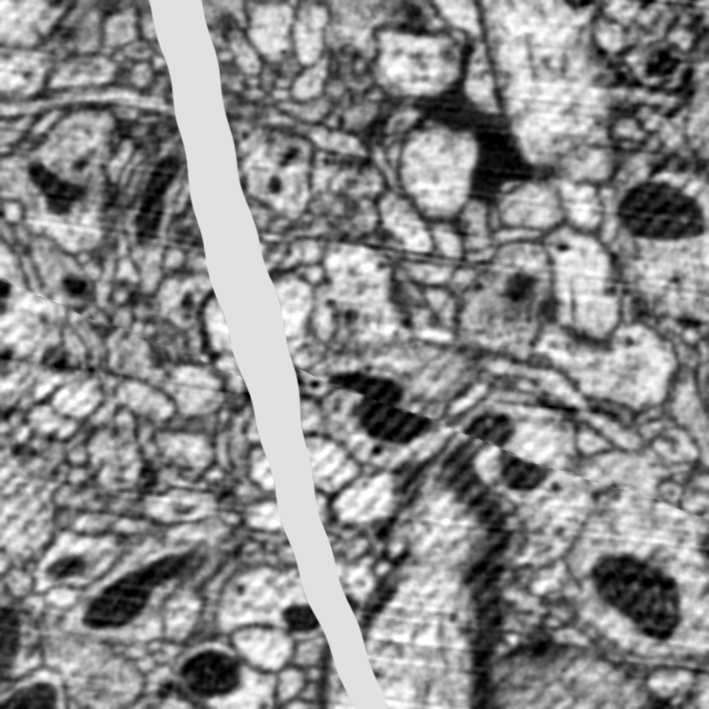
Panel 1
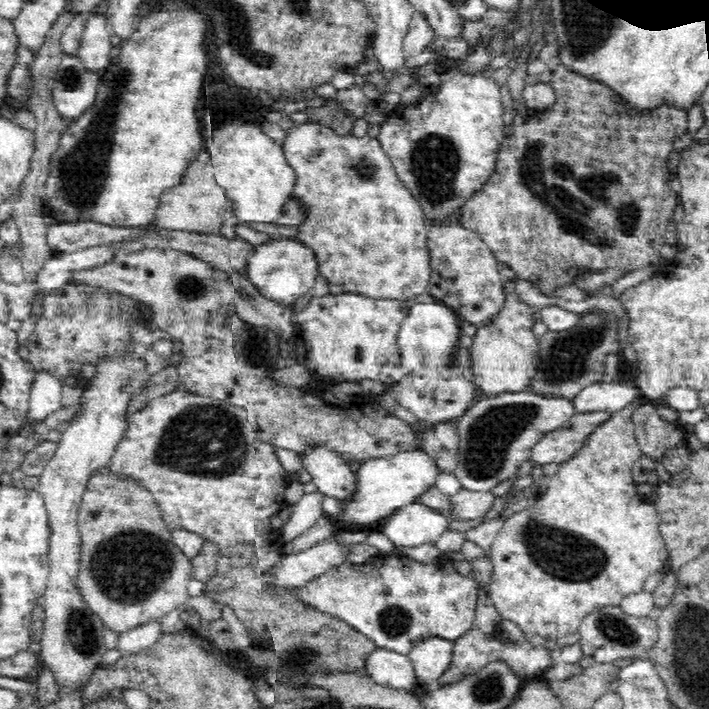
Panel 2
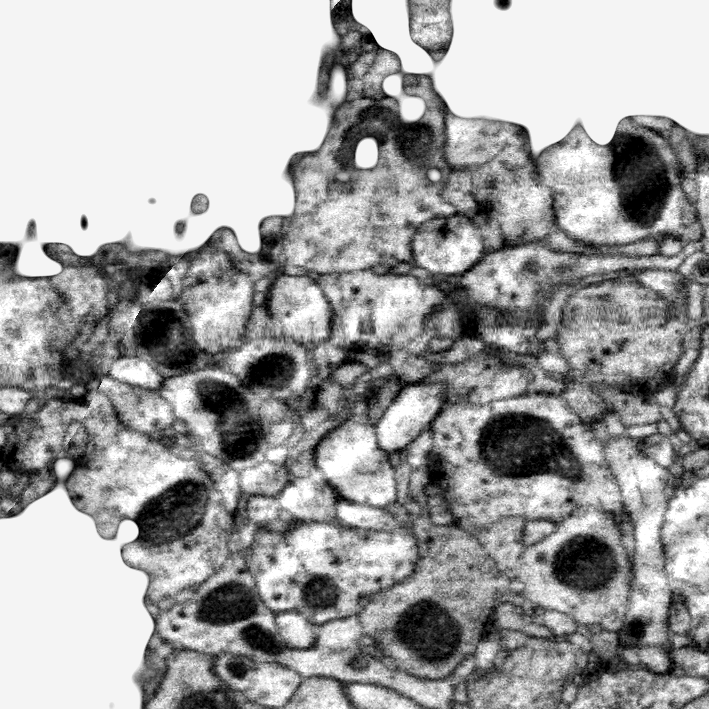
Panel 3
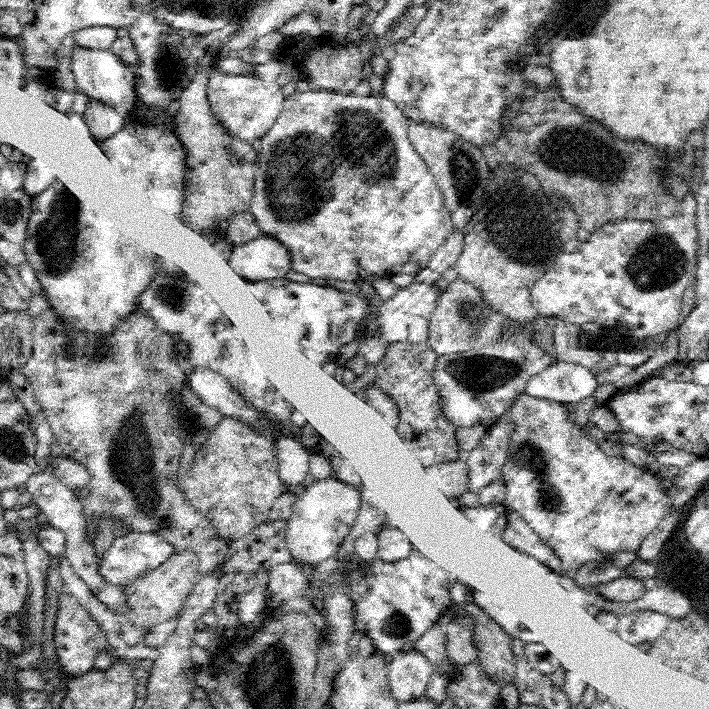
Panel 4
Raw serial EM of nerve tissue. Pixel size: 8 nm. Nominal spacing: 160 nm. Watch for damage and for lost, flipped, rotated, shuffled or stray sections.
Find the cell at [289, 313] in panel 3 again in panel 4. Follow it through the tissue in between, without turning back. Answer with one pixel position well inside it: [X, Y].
[402, 320]

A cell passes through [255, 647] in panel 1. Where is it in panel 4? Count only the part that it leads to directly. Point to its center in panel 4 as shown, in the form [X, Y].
[409, 673]

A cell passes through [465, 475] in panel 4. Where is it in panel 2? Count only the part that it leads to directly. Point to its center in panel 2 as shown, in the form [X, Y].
[463, 505]

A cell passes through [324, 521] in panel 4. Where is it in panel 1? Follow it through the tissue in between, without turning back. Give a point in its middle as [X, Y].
[326, 464]

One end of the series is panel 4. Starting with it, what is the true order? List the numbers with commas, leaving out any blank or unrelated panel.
4, 3, 2, 1

